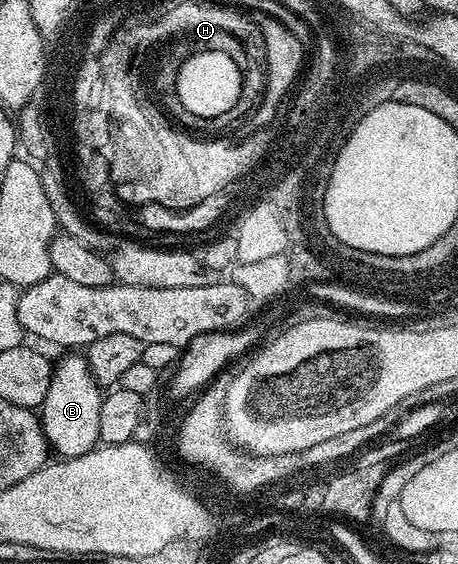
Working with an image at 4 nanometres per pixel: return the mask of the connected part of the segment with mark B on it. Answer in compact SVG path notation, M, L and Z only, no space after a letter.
M84 356L65 357L53 367L51 387L47 387L47 399L43 399L39 410L41 430L49 440L49 448L58 458L78 457L87 455L87 451L97 448L101 436L99 435L99 407L103 396L102 386L98 385L95 375L91 375L89 363Z

